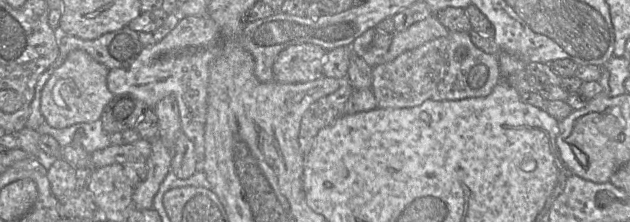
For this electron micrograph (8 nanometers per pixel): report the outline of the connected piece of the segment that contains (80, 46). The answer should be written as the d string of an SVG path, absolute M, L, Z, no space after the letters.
M129 26L123 27L117 31L109 32L101 37L94 40L83 40L74 36L69 36L65 34L60 34L59 36L59 55L57 59L50 65L50 67L44 71L44 73L40 76L35 86L35 94L33 100L30 104L30 116L26 123L26 127L29 129L36 130L44 123L45 119L41 114L40 103L41 103L41 92L44 85L50 79L53 72L60 67L68 54L74 50L82 50L88 53L95 61L104 65L109 70L115 68L125 68L129 66L140 54L143 46L139 40L139 34Z

